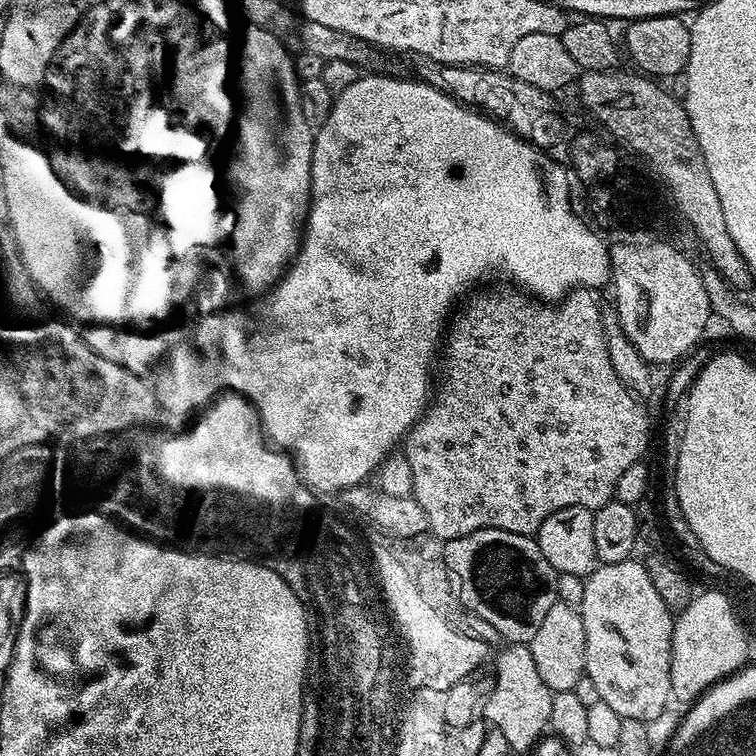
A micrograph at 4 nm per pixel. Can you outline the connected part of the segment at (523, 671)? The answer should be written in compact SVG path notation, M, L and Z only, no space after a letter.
M514 643L504 647L508 648L502 649L496 660L496 681L492 684L493 692L491 688L487 693L482 716L485 721L489 720L491 727L502 732L513 753L528 754L549 731L552 691L548 689L546 682L542 682L538 666L534 666L531 647Z

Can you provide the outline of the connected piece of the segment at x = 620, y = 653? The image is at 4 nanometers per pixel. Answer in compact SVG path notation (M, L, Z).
M629 558L622 562L614 562L613 564L600 564L584 581L584 593L582 594L582 602L578 611L582 618L582 626L586 626L584 671L594 681L594 686L598 689L600 700L606 702L606 706L610 706L610 710L614 710L614 712L620 711L624 717L650 716L653 719L660 720L665 715L664 707L670 704L670 697L672 695L670 672L674 613L671 608L666 606L666 602L662 602L662 594L658 594L658 590L654 590L654 582L650 582L650 574L647 567L643 563L639 564L636 558Z

